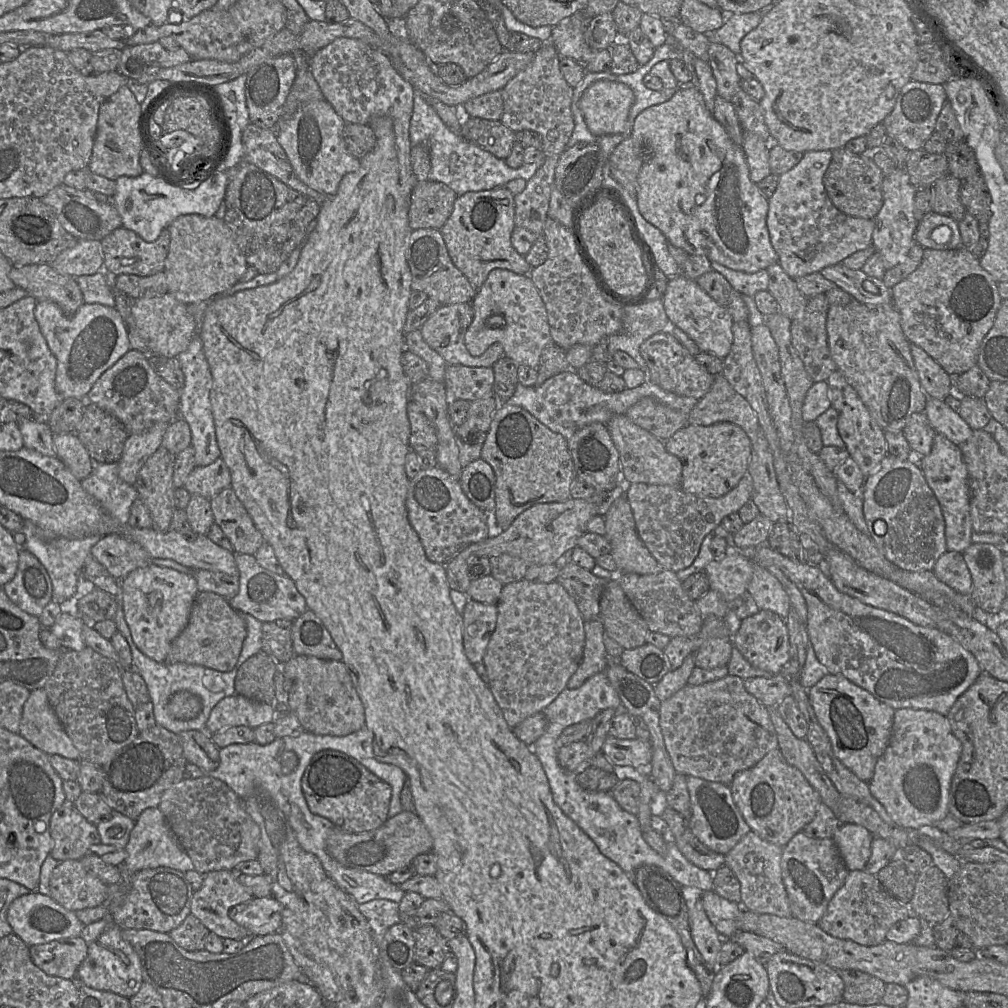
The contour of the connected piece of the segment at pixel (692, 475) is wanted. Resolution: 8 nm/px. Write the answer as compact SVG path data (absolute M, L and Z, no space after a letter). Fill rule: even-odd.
M718 422L709 426L687 424L665 441L665 449L680 459L682 463L680 488L689 494L700 497L721 497L735 488L741 478L748 474L751 441L741 427L730 422Z

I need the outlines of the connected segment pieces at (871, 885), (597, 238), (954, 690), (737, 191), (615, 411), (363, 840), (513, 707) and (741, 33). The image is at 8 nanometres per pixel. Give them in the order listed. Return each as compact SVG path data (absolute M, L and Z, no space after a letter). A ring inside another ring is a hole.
M860 870L848 872L844 884L830 900L817 925L833 937L863 946L876 946L886 941L886 934L895 923L910 916L913 915L908 905L891 896L876 876Z
M607 198L600 199L581 217L580 234L605 289L623 299L640 298L647 287L647 276L640 251L630 236L627 222L618 205Z
M767 544L756 547L756 553L752 561L756 565L760 565L762 567L767 567L769 565L778 567L799 589L805 599L807 606L806 628L809 636L809 642L814 649L818 661L826 667L829 674L840 674L844 676L852 683L871 693L877 700L892 707L895 711L903 708L910 708L916 710L934 711L946 717L956 700L976 681L976 679L982 673L982 670L974 655L966 650L954 638L937 628L916 625L906 618L899 616L898 614L864 604L858 599L840 592L833 584L823 566L811 566L806 563L794 562L791 559L772 550Z
M695 87L679 89L669 100L643 110L635 118L630 136L639 140L646 151L645 161L637 177L636 201L638 209L646 221L665 235L669 244L685 250L689 255L703 255L710 261L716 261L730 269L746 273L767 269L770 265L779 262L779 256L771 244L767 227L768 199L761 193L757 184L750 179L750 170L742 146L732 141L724 127L707 109L698 89Z
M571 370L552 376L540 386L525 387L518 383L514 395L506 404L527 410L552 432L560 434L568 440L578 430L589 424L601 423L607 425L616 415L625 415L630 407L645 397L653 398L685 415L688 415L698 402L696 398L679 396L666 391L649 379L633 389L626 388L619 393L606 393L598 387L588 385L576 371Z
M401 811L388 818L380 827L367 832L350 832L333 827L326 839L327 853L346 868L367 871L387 877L419 855L432 851L433 839L414 811Z
M522 579L504 585L497 603L498 618L483 663L487 670L488 687L500 707L505 721L513 729L524 719L542 712L575 673L585 646L584 619L573 598L557 581L535 583Z
M759 12L726 15L723 26L717 30L705 32L711 43L720 43L728 47L740 59L740 43L744 36L761 22Z

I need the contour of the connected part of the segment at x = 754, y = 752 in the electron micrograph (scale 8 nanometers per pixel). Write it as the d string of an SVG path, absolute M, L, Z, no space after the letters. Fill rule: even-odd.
M738 676L702 685L686 685L660 704L660 728L667 752L677 773L731 786L735 775L754 767L768 752L779 748L769 708L751 695Z

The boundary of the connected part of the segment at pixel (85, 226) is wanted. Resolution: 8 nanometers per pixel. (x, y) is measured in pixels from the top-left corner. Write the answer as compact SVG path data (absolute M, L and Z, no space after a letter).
M60 184L44 195L41 200L52 207L62 227L76 239L98 240L122 227L121 217L111 201L99 201L89 190L78 190Z

